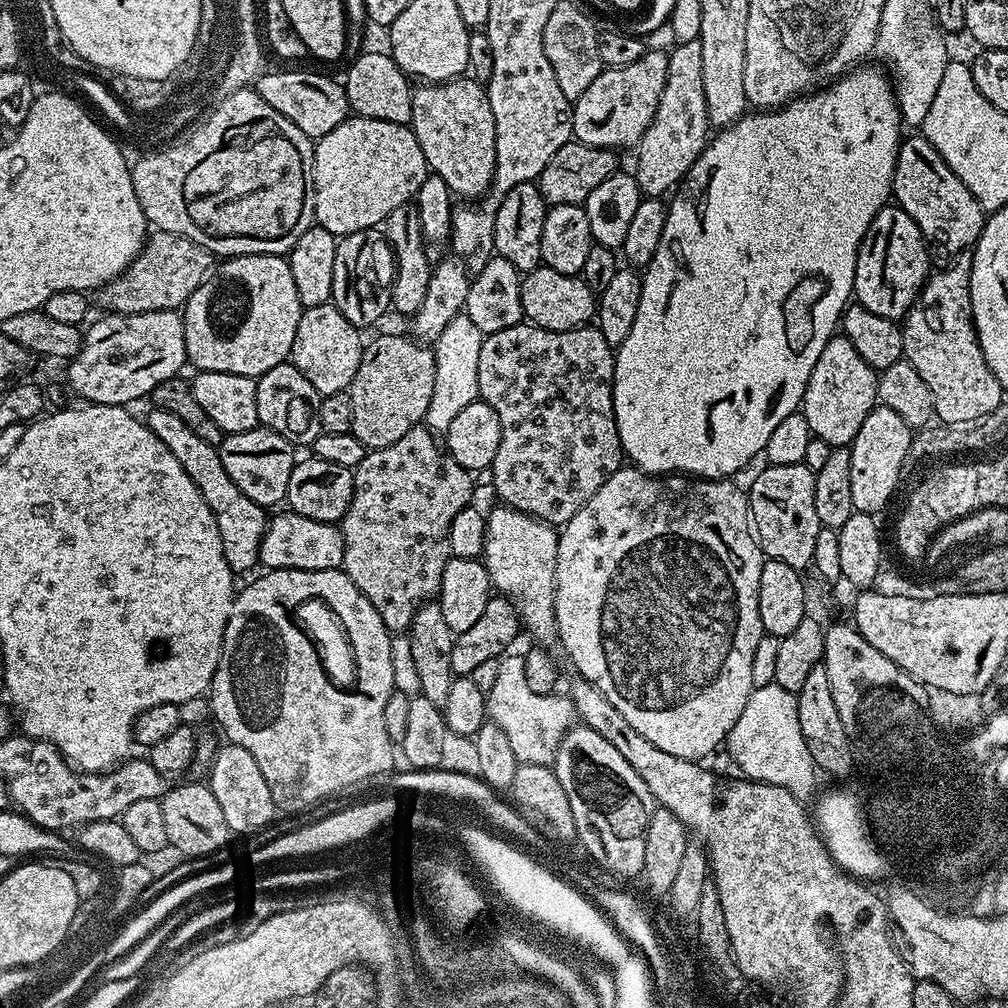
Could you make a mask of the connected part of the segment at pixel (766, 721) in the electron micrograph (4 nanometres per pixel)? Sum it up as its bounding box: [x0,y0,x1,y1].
[727,683,818,804]

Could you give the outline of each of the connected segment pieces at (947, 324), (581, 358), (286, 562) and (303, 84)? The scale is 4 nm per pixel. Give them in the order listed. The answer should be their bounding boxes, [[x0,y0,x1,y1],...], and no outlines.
[[902,251,1006,424],[478,322,622,526],[259,510,344,572],[254,71,350,138]]

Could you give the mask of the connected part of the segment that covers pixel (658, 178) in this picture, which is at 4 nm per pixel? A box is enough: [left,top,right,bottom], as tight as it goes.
[634,42,710,198]

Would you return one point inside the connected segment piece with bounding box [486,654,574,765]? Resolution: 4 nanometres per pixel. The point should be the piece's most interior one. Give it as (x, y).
(535, 724)

